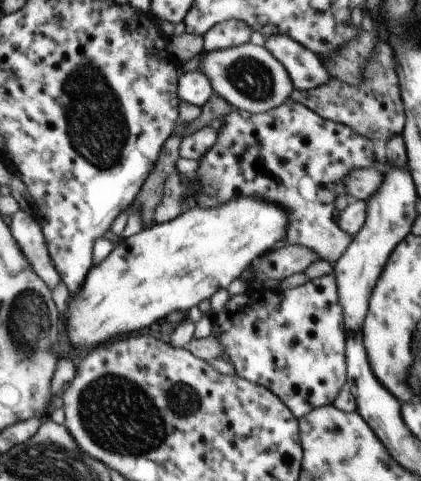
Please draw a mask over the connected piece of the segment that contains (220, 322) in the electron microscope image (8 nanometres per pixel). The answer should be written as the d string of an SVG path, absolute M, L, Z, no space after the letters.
M334 273L310 279L302 286L283 291L280 288L252 286L245 296L236 294L230 297L224 308L213 314L211 319L211 332L230 358L236 375L273 392L296 418L302 418L314 409L332 405L347 384L347 332Z

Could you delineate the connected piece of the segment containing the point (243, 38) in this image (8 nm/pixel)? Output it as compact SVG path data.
M227 20L218 23L203 34L204 51L217 51L247 43L251 40L252 29L241 20Z

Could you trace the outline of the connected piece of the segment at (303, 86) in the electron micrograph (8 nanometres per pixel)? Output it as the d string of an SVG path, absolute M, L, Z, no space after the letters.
M269 36L264 47L284 65L295 89L310 91L332 78L320 56L289 36Z

